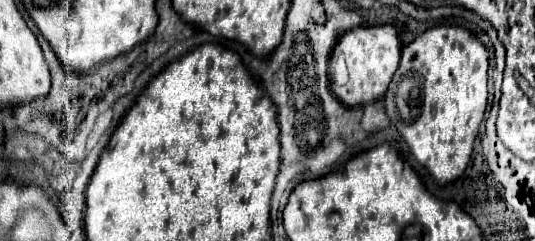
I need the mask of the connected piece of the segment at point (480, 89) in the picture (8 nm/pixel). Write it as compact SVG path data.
M434 26L420 34L402 50L400 66L384 96L384 108L390 122L396 126L412 156L434 176L438 184L446 184L462 176L470 162L472 144L484 118L488 100L488 66L490 54L474 32L460 26Z

